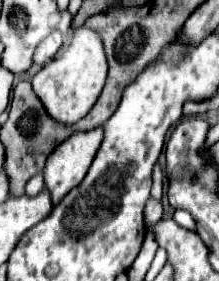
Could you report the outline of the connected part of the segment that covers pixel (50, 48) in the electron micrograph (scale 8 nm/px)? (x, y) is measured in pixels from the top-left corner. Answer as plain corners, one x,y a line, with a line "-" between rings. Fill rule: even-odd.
51,34
49,38
45,38
45,40
39,44
39,48
35,50
35,64
39,64
39,66
47,64
47,62
57,54
57,50
59,50
61,46
63,46
61,34

